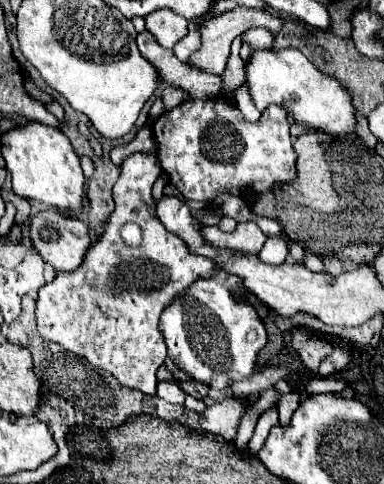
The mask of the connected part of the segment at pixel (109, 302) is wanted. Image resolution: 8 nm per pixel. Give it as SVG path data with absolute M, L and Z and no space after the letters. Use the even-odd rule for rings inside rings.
M137 152L137 154L131 154L131 156L129 156L129 158L125 158L125 162L123 162L123 166L121 166L121 176L119 176L119 182L117 182L117 184L115 184L115 190L113 190L113 198L115 198L115 210L113 210L113 214L111 214L111 216L109 216L109 222L107 222L107 226L105 226L105 232L103 232L103 236L101 236L101 238L97 238L97 242L95 242L95 244L93 244L93 246L91 246L91 252L87 252L87 258L85 258L85 260L83 260L83 266L81 266L81 268L79 268L79 270L77 270L77 272L75 272L75 274L63 274L63 272L59 272L59 274L57 274L57 276L55 276L55 280L53 280L53 282L51 282L51 284L45 284L45 286L43 286L43 288L41 288L41 290L39 290L39 296L37 296L37 308L35 308L35 316L37 316L37 326L39 326L39 332L41 332L41 336L43 336L43 338L45 338L45 340L51 340L51 342L57 342L57 344L61 344L61 346L63 346L63 348L65 348L65 350L69 350L69 352L73 352L73 354L77 354L77 356L81 356L81 358L85 358L85 360L87 360L87 362L89 362L89 364L91 364L91 366L95 366L95 368L99 368L99 370L105 370L105 372L109 372L109 374L113 374L113 376L115 376L115 378L117 378L117 380L119 380L119 384L121 384L121 386L125 386L125 388L133 388L133 390L141 390L141 392L145 392L145 394L151 394L151 396L153 396L153 394L155 394L155 386L157 386L157 376L155 376L155 374L157 374L157 368L159 368L159 366L161 366L161 364L163 364L163 362L165 362L165 358L167 358L167 348L165 348L165 338L163 338L163 332L161 332L161 330L159 330L159 320L161 320L161 314L163 314L163 310L165 310L165 308L167 308L167 306L171 306L171 304L173 304L173 300L175 300L175 298L179 298L179 296L181 296L181 294L183 294L183 292L185 292L185 290L187 290L187 288L189 288L189 286L191 286L191 284L193 284L193 282L195 282L195 280L197 280L197 278L213 278L213 276L215 276L215 274L217 274L217 272L219 272L219 270L221 270L221 266L219 266L219 264L217 264L217 262L213 262L213 260L211 260L211 258L205 258L205 256L199 256L199 254L193 254L193 252L191 252L191 250L189 250L189 246L187 246L187 244L185 244L185 242L183 242L183 240L181 240L181 256L179 256L179 254L177 254L177 250L175 250L175 238L179 238L179 236L177 236L177 234L173 234L173 232L169 232L169 230L167 230L167 228L165 228L165 226L163 226L163 224L161 224L161 222L159 222L159 218L157 218L157 212L155 212L155 200L153 200L153 196L151 196L151 188L153 188L153 182L155 182L155 180L157 180L157 176L159 176L159 174L161 174L161 164L159 164L159 160L157 160L157 156L155 156L155 152L147 152L147 154L145 154L145 152ZM125 222L137 222L137 224L139 224L139 226L141 226L141 230L143 230L143 242L141 242L141 244L139 244L139 246L137 246L137 248L129 248L129 246L127 246L127 244L125 244L125 242L123 242L123 238L121 238L121 232L119 232L119 230L121 230L121 226L123 226L123 224L125 224ZM177 256L179 256L179 258L181 258L181 282L167 282L167 272L169 272L169 268L173 268L173 266L175 266L175 264L177 264L177 260L179 260L179 258L177 258ZM123 266L127 266L127 280L123 280L123 278L121 278L121 268L123 268Z

